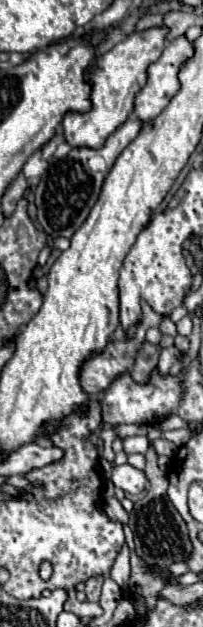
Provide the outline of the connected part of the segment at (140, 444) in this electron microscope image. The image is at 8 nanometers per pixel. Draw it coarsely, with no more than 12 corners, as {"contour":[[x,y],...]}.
{"contour":[[146,436],[124,438],[126,454],[146,454],[150,442]]}

